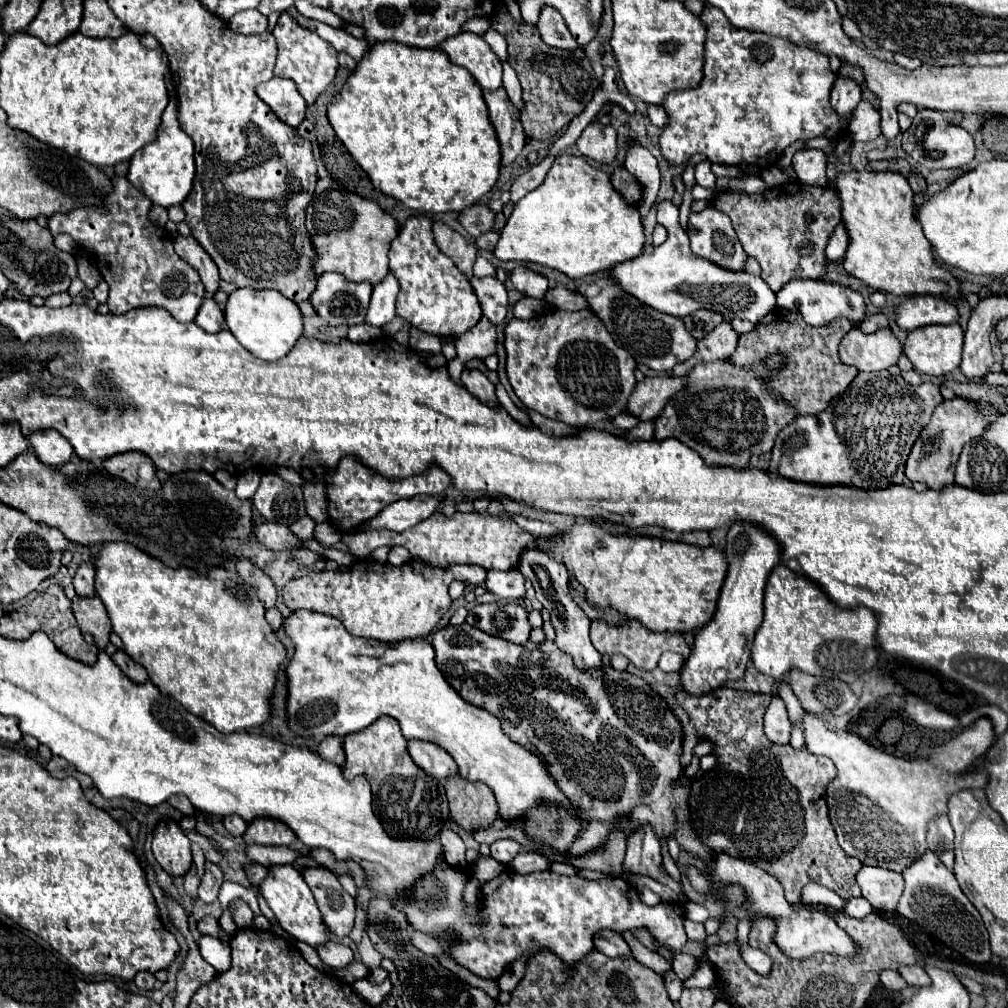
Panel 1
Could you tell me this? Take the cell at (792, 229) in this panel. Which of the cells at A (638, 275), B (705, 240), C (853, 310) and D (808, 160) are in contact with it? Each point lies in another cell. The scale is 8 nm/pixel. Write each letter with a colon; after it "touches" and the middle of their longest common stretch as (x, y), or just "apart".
A: touches (768, 284)
B: touches (732, 227)
C: touches (798, 277)
D: touches (811, 184)

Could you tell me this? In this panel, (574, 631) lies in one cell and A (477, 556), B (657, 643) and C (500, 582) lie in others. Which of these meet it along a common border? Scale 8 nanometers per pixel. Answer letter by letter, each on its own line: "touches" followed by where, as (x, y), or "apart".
A: touches (518, 556)
B: touches (592, 642)
C: touches (520, 572)

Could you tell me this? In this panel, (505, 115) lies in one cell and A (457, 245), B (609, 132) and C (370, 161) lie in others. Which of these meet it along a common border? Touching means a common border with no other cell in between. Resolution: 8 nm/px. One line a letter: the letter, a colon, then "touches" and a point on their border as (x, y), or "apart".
A: apart
B: apart
C: touches (493, 126)

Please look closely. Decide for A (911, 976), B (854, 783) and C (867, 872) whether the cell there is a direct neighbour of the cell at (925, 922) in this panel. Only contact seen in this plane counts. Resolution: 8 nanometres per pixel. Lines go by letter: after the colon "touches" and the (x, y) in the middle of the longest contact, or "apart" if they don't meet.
A: apart
B: touches (915, 861)
C: touches (902, 891)

